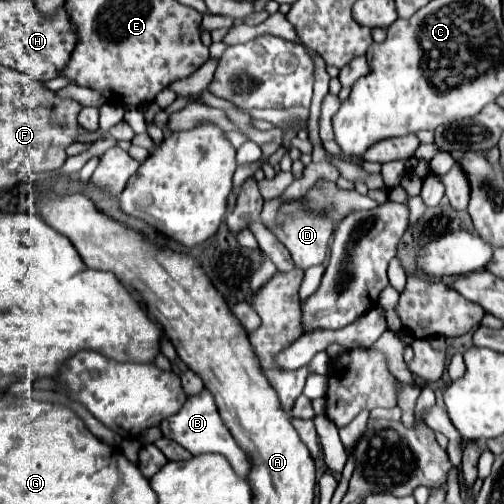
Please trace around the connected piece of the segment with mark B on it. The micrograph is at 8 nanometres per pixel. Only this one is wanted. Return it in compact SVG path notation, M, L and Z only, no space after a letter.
M203 389L197 395L189 395L187 401L183 403L183 407L175 415L163 419L163 423L159 423L159 427L163 431L163 437L179 443L191 455L203 455L203 453L221 453L221 455L227 455L229 463L233 465L233 469L241 477L249 475L249 471L253 469L253 463L249 463L247 453L237 445L237 441L231 437L231 431L225 427L223 419L219 417L215 399L213 399L213 395L207 389Z

